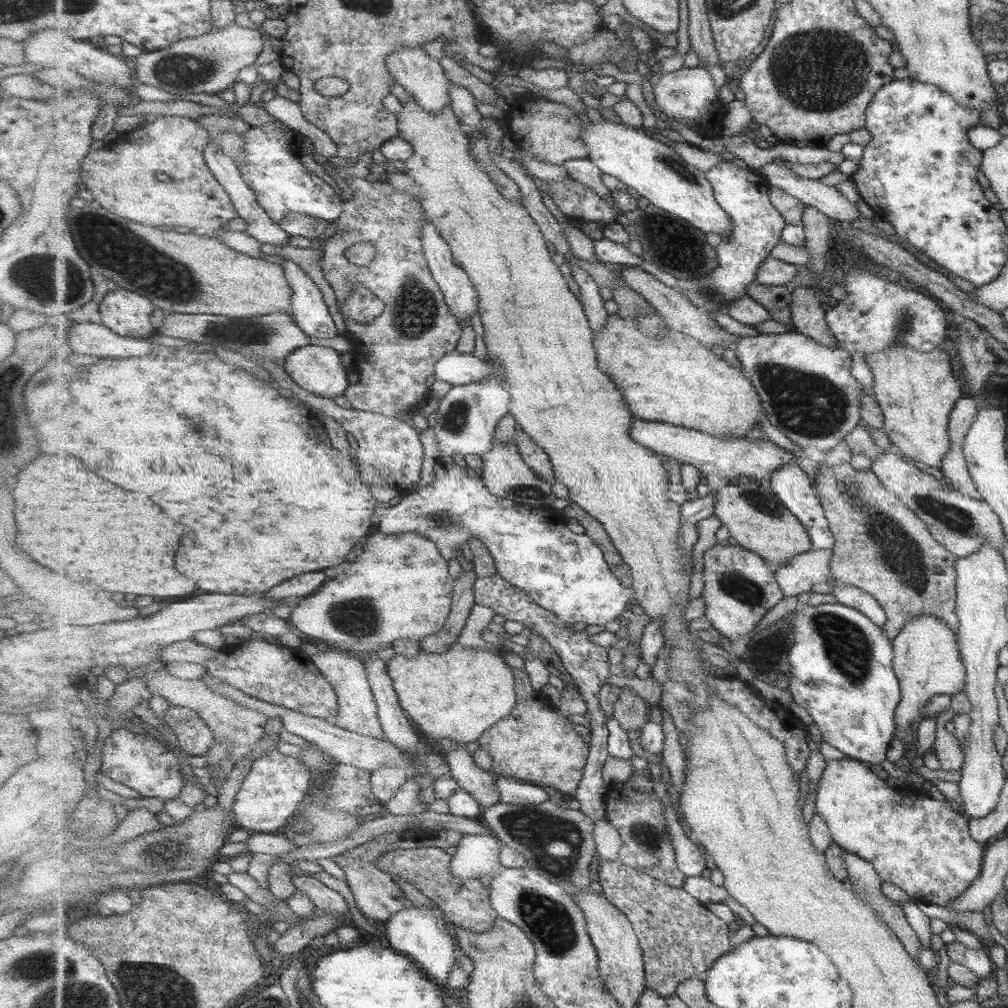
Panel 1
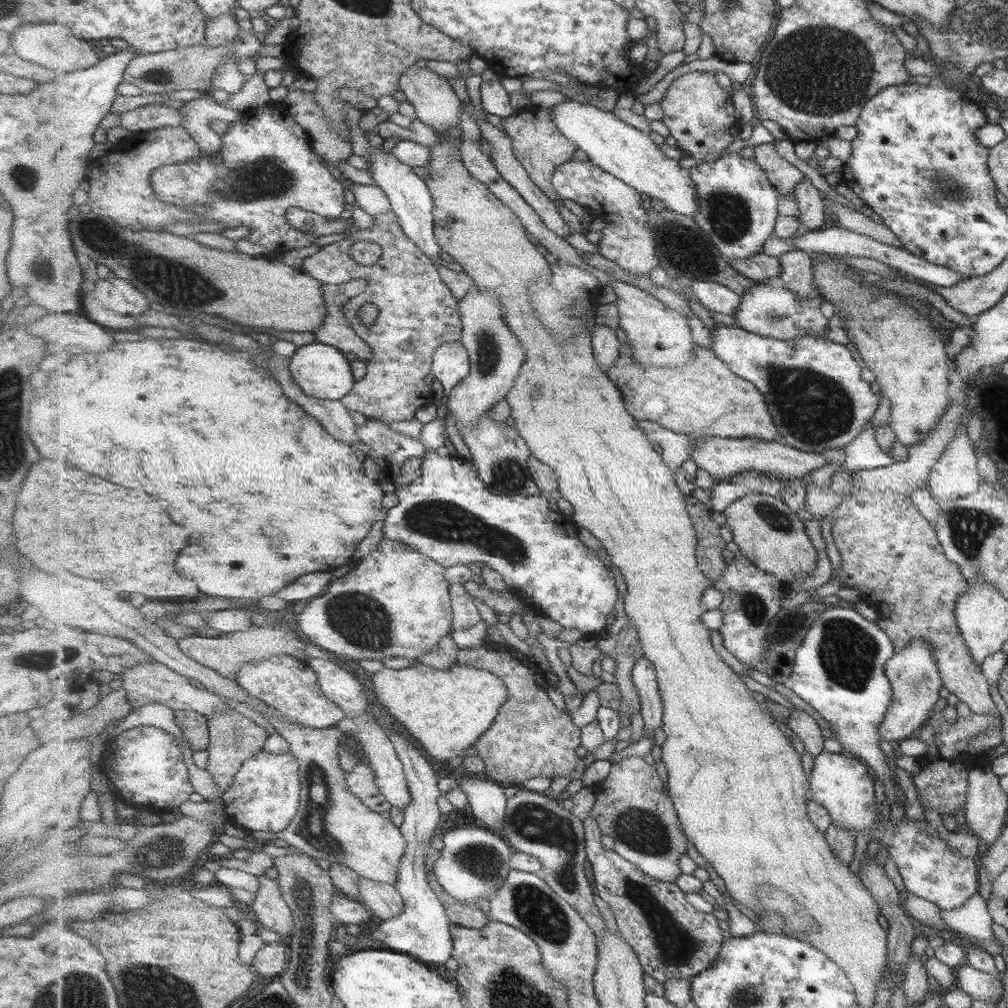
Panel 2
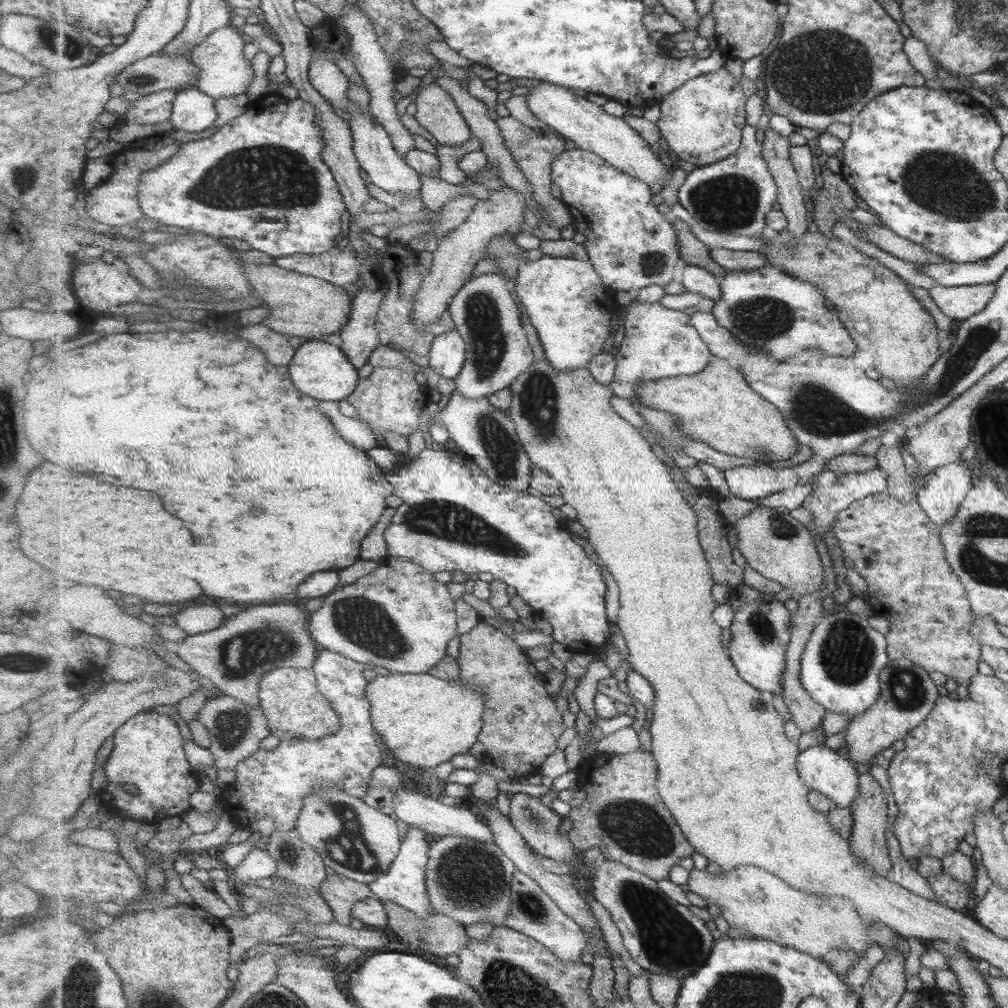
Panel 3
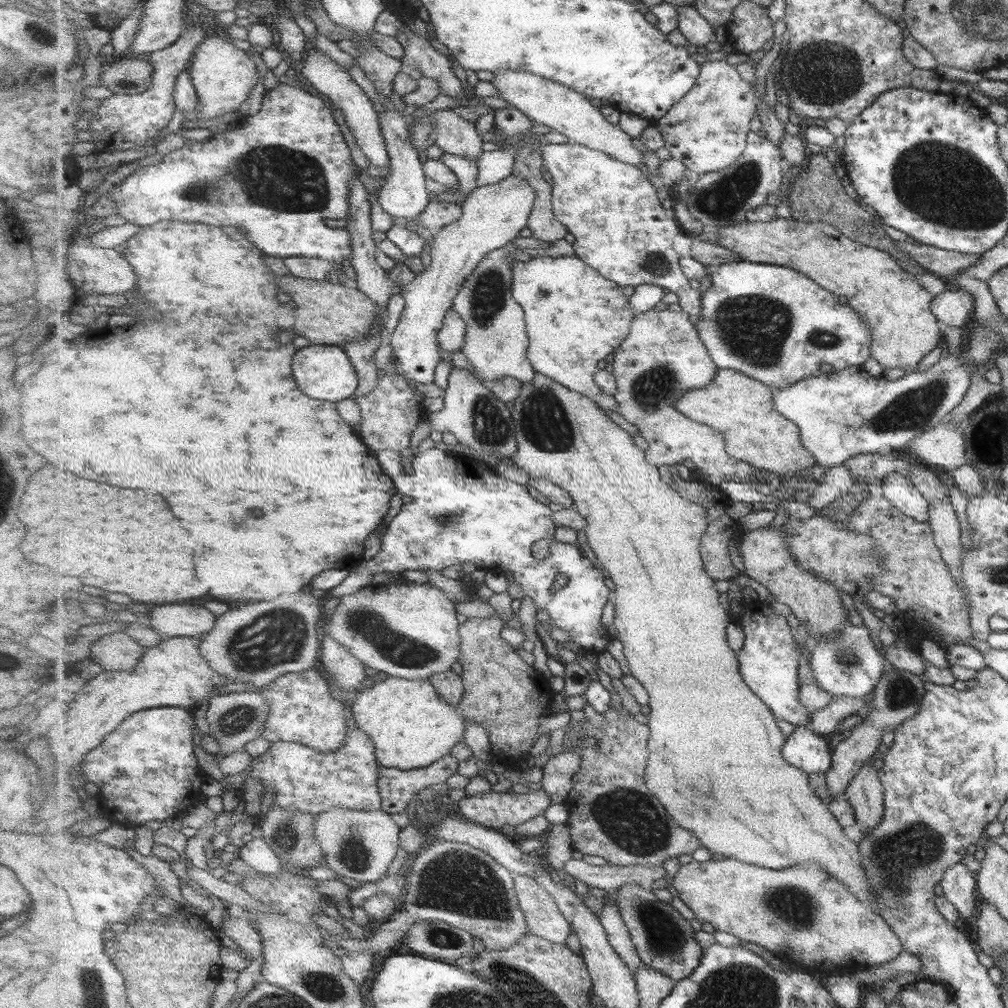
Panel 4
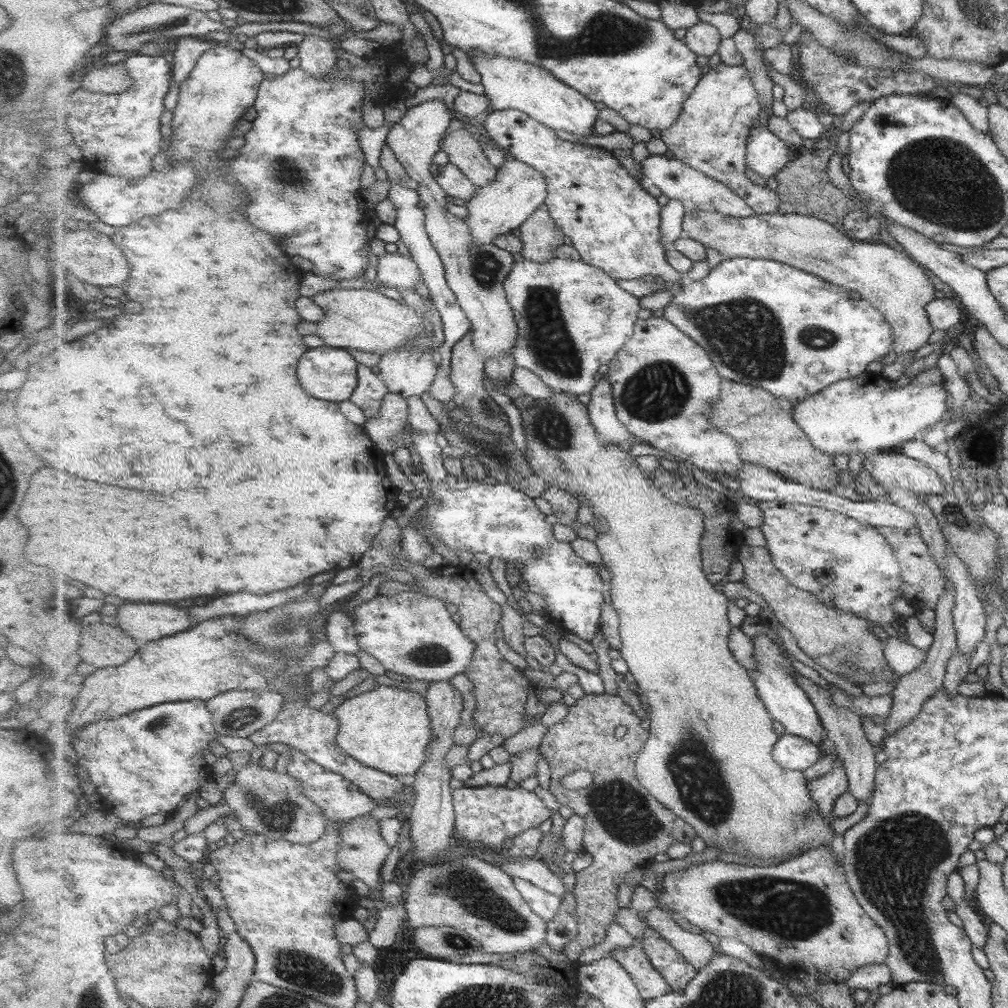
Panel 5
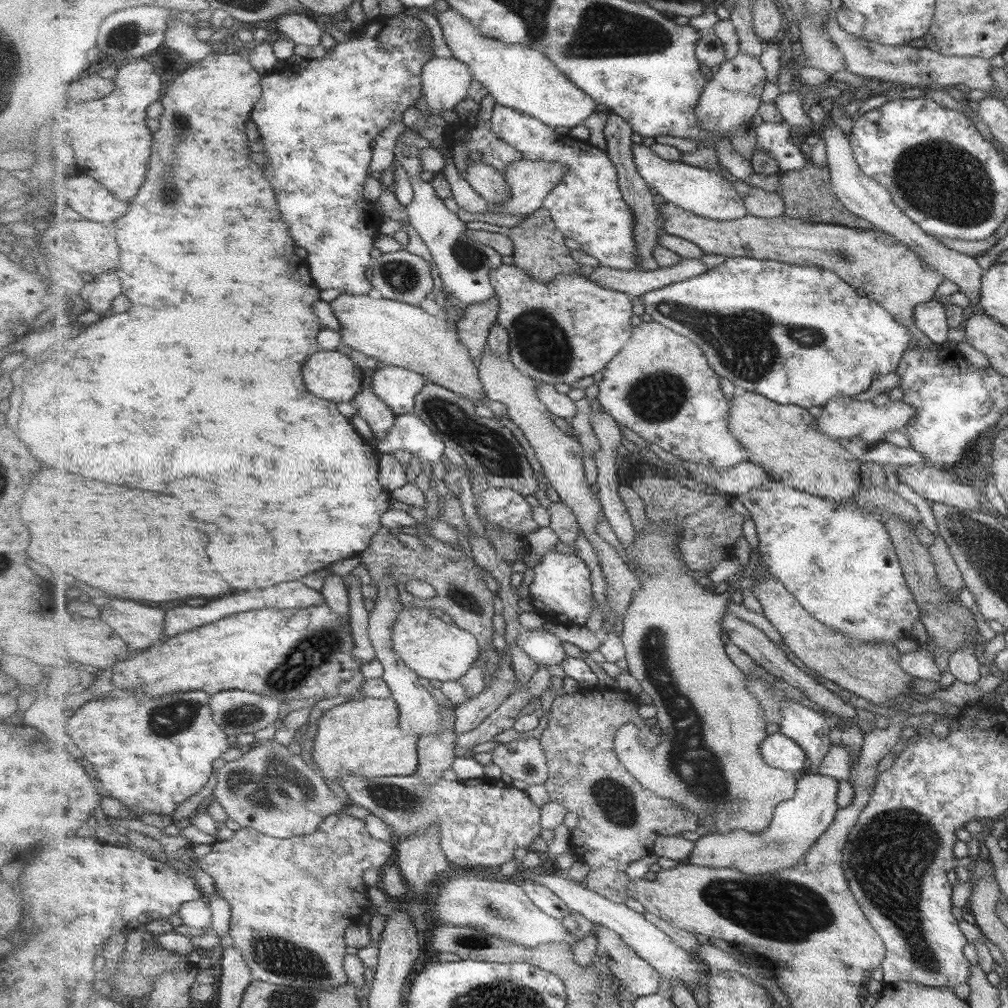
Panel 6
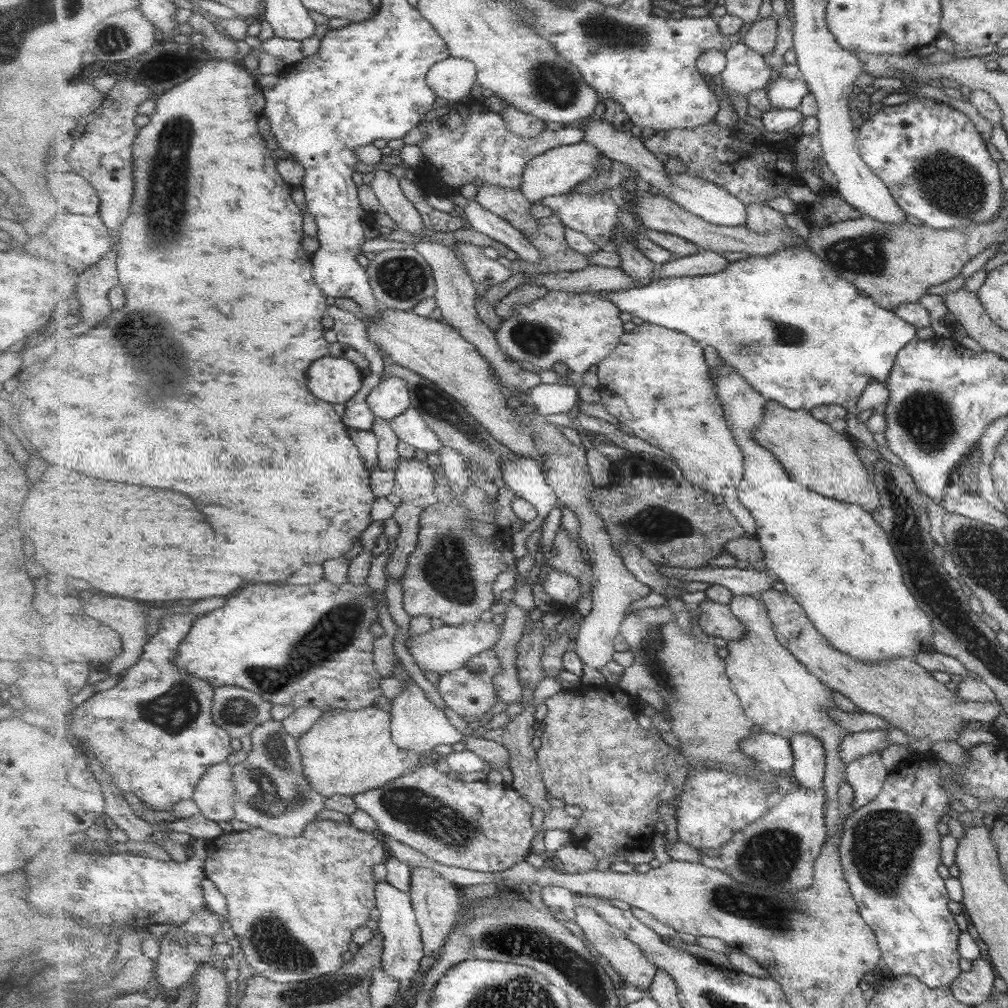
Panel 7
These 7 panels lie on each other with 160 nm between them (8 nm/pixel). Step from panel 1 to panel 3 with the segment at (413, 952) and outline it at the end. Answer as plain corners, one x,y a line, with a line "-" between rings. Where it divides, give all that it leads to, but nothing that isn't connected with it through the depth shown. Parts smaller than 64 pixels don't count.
404,827
404,834
405,841
403,841
399,856
391,865
389,872
378,878
370,887
376,898
396,902
420,917
431,918
431,916
435,916
436,912
430,905
425,880
425,869
429,860
431,843
426,839
426,832
420,828

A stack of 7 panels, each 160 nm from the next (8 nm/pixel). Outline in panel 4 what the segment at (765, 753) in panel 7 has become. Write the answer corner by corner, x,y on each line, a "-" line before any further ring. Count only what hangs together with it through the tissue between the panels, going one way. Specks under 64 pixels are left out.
794,726
794,731
785,738
783,757
793,766
807,773
825,773
832,765
828,740
809,730
807,726

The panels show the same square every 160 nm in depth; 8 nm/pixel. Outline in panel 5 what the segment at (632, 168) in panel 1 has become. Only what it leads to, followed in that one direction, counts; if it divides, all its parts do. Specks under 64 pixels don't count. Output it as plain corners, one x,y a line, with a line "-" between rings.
481,50
469,58
481,76
484,95
490,98
495,111
518,110
549,126
553,131
562,130
578,136
595,136
595,124
599,114
595,102
558,79
549,70
545,70
543,66
503,56
489,56

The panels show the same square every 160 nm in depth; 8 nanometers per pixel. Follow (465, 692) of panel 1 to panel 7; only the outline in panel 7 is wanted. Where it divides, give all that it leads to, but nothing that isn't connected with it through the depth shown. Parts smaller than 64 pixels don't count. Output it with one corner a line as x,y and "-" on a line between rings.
361,708
359,710
333,711
325,714
307,734
298,738
298,748
303,756
304,775
312,789
325,798
335,794
357,796
376,788
381,788
396,778
413,770
416,764
425,761
424,755
399,748
392,738
392,713
382,708

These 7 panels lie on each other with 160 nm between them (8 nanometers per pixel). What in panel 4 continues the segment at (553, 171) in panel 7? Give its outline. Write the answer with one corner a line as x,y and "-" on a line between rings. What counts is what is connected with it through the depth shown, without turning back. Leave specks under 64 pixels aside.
511,175
497,184
477,187
462,204
463,216
457,222
448,224
435,232
431,264
423,272
417,274
411,283
402,287
401,295
405,300
405,309
400,315
394,333
387,340
396,355
398,373
403,375
412,385
435,382
435,370
437,370
439,362
442,361
442,346
439,344
440,332
447,311
454,306
455,297
459,294
463,282
473,274
487,253
503,248
519,237
519,232
528,226
537,198
536,190
530,182
527,182
527,179

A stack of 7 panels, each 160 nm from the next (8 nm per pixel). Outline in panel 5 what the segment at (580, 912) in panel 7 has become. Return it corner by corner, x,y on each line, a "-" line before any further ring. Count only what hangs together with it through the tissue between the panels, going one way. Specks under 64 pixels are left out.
621,947
610,952
610,956
631,975
641,997
646,1001
673,992
665,978
651,964
643,947

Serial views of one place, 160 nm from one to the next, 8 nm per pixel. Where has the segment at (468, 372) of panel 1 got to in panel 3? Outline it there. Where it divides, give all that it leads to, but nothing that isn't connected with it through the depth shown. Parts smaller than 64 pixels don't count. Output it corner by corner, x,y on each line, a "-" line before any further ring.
457,329
436,336
427,361
435,373
455,379
461,374
466,361
466,340

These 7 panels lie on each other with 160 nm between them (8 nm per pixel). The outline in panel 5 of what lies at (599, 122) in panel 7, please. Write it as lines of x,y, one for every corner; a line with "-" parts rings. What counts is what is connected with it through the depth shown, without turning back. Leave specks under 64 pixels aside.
649,154
641,161
641,169
647,181
656,186
669,200
691,200
699,208
712,209
735,218
747,218
756,213
730,186
703,174
703,171
695,167
687,166
682,160

